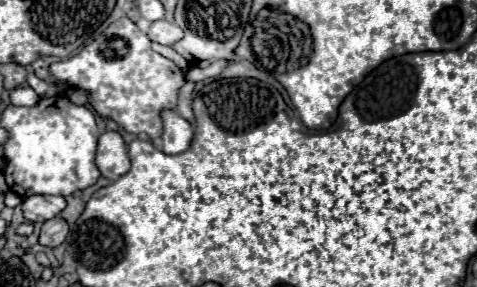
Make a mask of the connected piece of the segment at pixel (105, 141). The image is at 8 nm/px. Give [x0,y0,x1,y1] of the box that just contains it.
[96,131,130,181]

